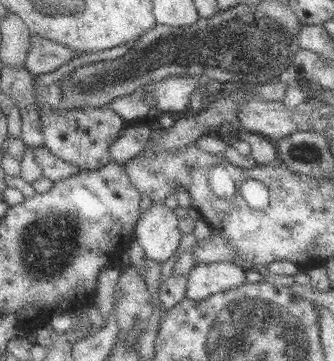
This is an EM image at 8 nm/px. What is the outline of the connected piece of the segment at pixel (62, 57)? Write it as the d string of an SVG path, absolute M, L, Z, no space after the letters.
M32 33L30 36L30 51L26 59L25 68L34 76L46 72L54 72L62 65L78 58L78 54L62 44L56 44L52 40Z

